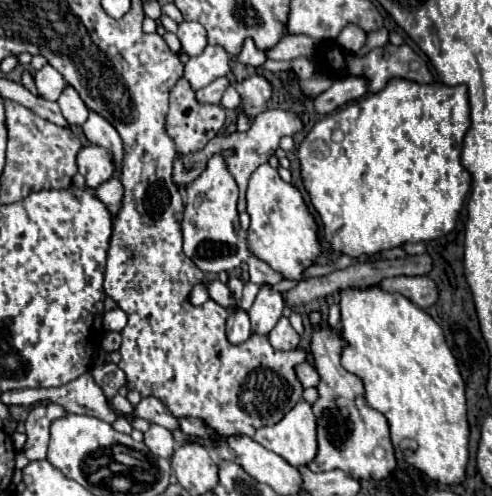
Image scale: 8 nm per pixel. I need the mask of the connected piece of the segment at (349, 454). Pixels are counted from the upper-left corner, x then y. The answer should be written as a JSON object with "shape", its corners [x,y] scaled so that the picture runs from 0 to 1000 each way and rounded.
{"shape":[[[632,627],[632,720],[640,748],[648,752],[648,804],[636,813],[636,837],[644,841],[644,917],[624,938],[632,950],[693,946],[701,958],[734,966],[783,966],[803,946],[799,897],[791,885],[791,853],[778,833],[754,825],[742,813],[742,784],[734,760],[693,740],[693,712],[705,688],[693,671],[657,647],[657,631]]]}

